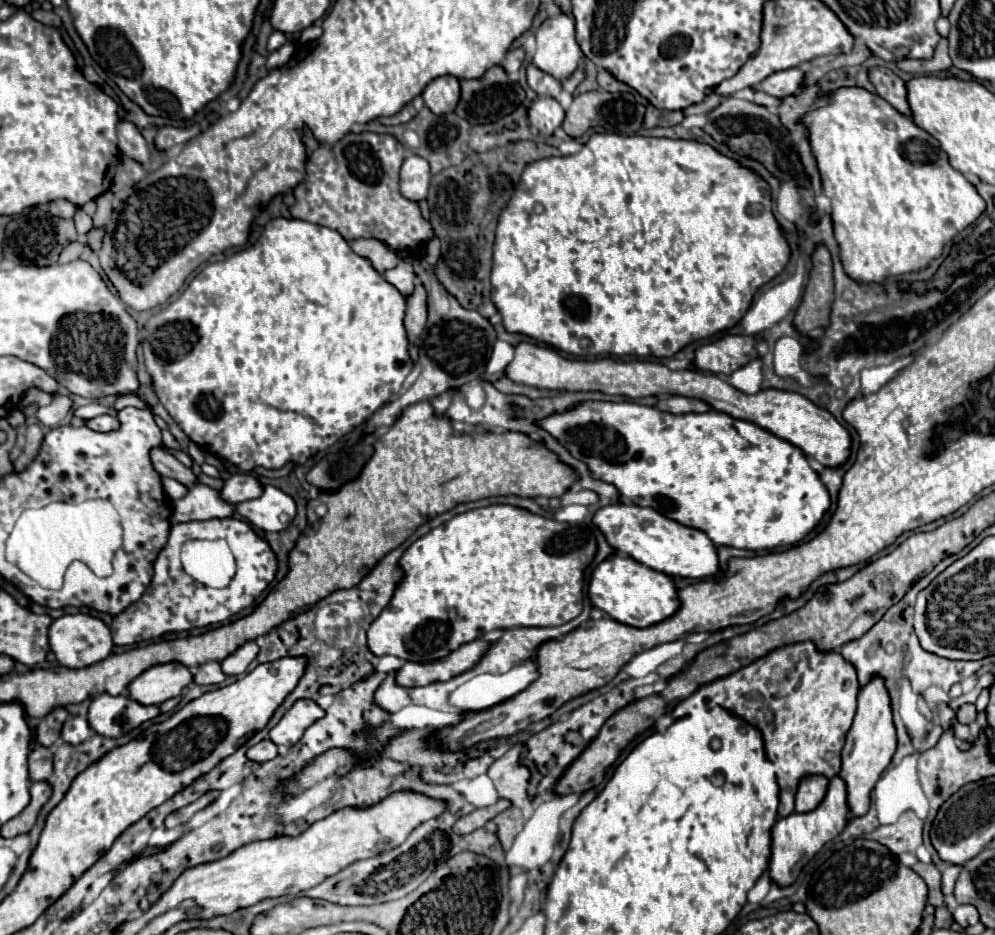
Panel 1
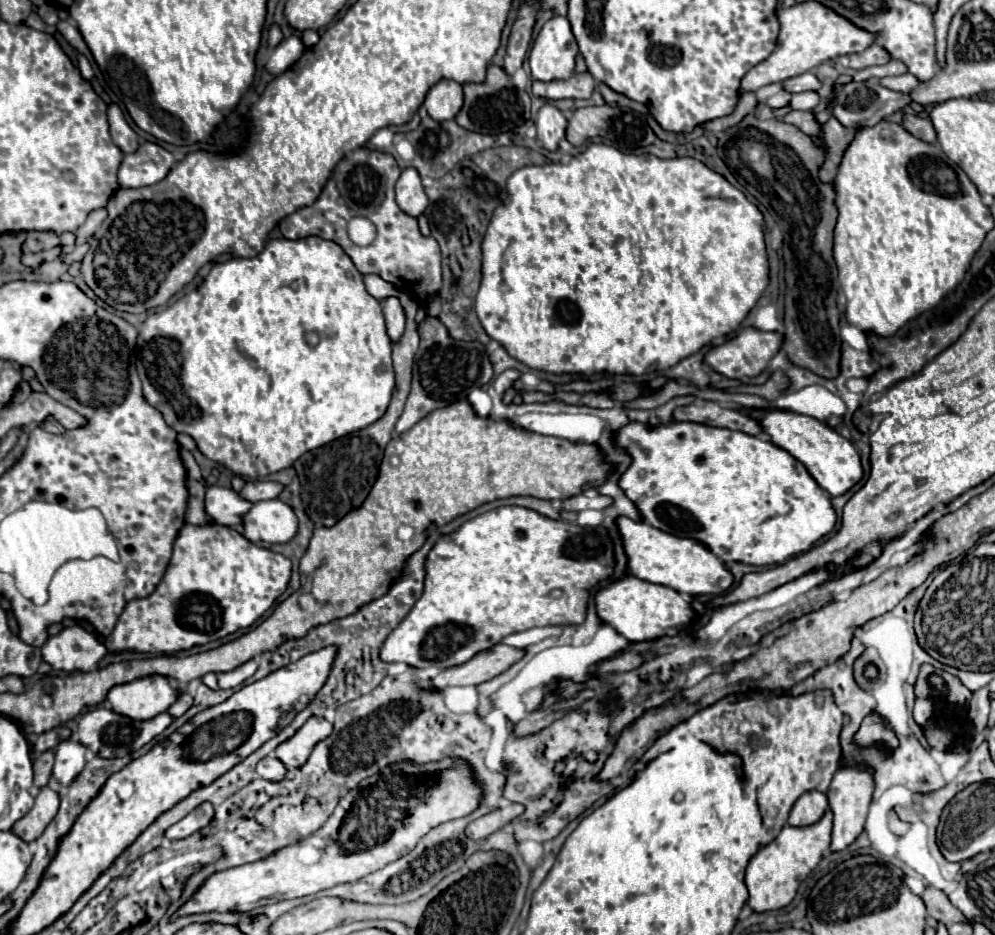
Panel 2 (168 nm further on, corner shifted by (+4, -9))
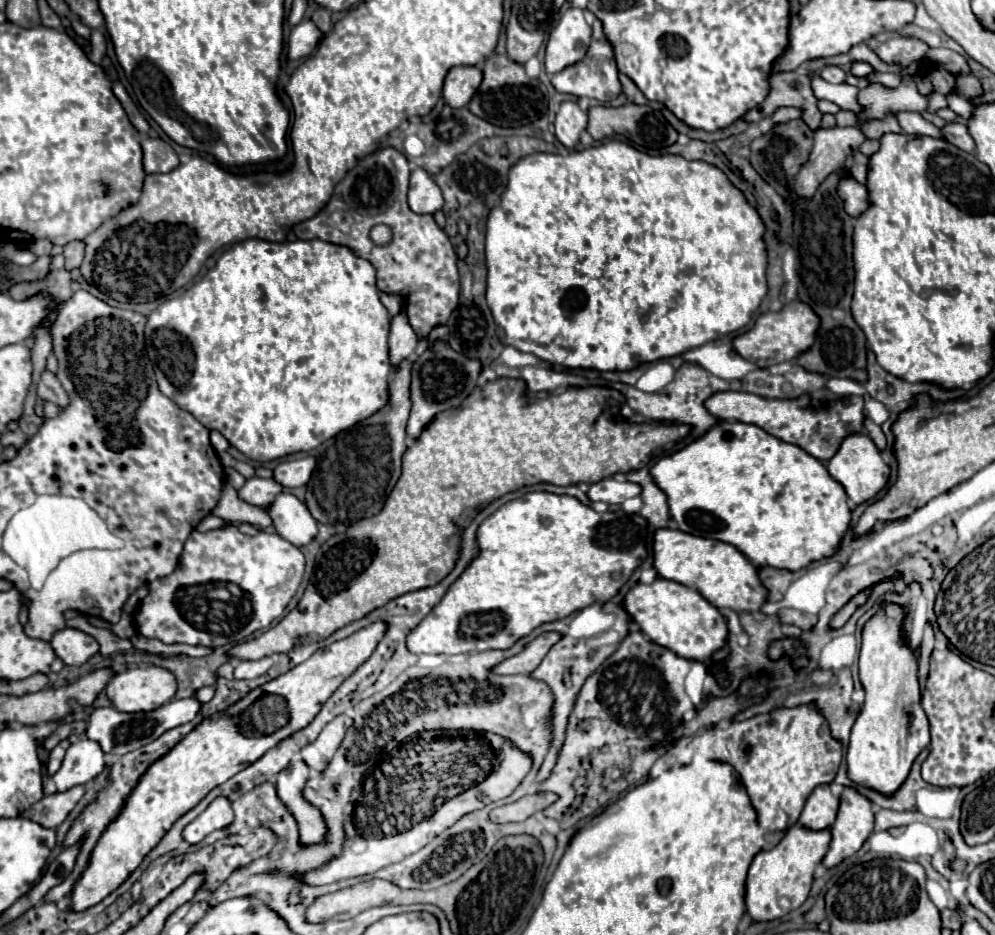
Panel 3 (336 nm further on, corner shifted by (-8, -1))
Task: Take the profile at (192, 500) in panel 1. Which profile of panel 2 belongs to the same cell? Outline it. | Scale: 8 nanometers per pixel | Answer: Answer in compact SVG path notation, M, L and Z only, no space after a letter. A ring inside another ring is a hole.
M210 486L204 498L204 512L210 516L212 522L222 526L236 526L240 524L242 516L252 508L250 502L242 500L234 490Z

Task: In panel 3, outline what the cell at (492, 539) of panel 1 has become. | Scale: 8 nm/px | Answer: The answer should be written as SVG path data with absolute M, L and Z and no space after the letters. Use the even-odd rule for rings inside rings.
M530 492L504 504L478 528L480 554L450 586L440 604L408 634L408 650L414 654L462 654L482 650L506 650L534 628L570 616L594 602L608 602L628 582L630 574L648 556L648 520L640 514L608 510L604 514L582 504L574 496Z

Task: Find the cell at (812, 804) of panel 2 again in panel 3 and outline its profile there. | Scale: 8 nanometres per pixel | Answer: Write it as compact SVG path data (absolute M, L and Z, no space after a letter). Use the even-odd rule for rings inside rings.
M818 786L810 794L798 824L808 830L828 830L836 820L836 812L838 798L830 792L830 786Z

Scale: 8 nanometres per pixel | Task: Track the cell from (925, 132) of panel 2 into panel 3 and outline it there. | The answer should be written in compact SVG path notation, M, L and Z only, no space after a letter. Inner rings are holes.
M952 122L952 124L944 126L942 132L944 132L944 138L946 138L948 142L952 142L954 146L958 146L960 150L964 150L964 152L976 152L976 144L972 142L972 136L968 134L966 124Z

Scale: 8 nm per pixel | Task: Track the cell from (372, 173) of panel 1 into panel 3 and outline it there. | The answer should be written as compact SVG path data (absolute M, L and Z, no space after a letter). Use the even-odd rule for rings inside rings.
M386 148L362 158L356 168L352 168L336 186L336 194L340 198L334 196L320 214L296 224L294 234L300 240L318 238L324 242L336 242L368 260L376 270L378 290L400 296L402 310L406 312L412 330L418 338L428 338L430 330L446 324L458 306L458 258L448 236L438 228L434 218L430 214L418 216L408 208L406 186L398 186L396 200L396 166L392 162L394 152L394 148ZM346 206L356 210L356 214L352 214ZM374 224L386 224L392 228L392 244L380 248L370 240L368 230Z

